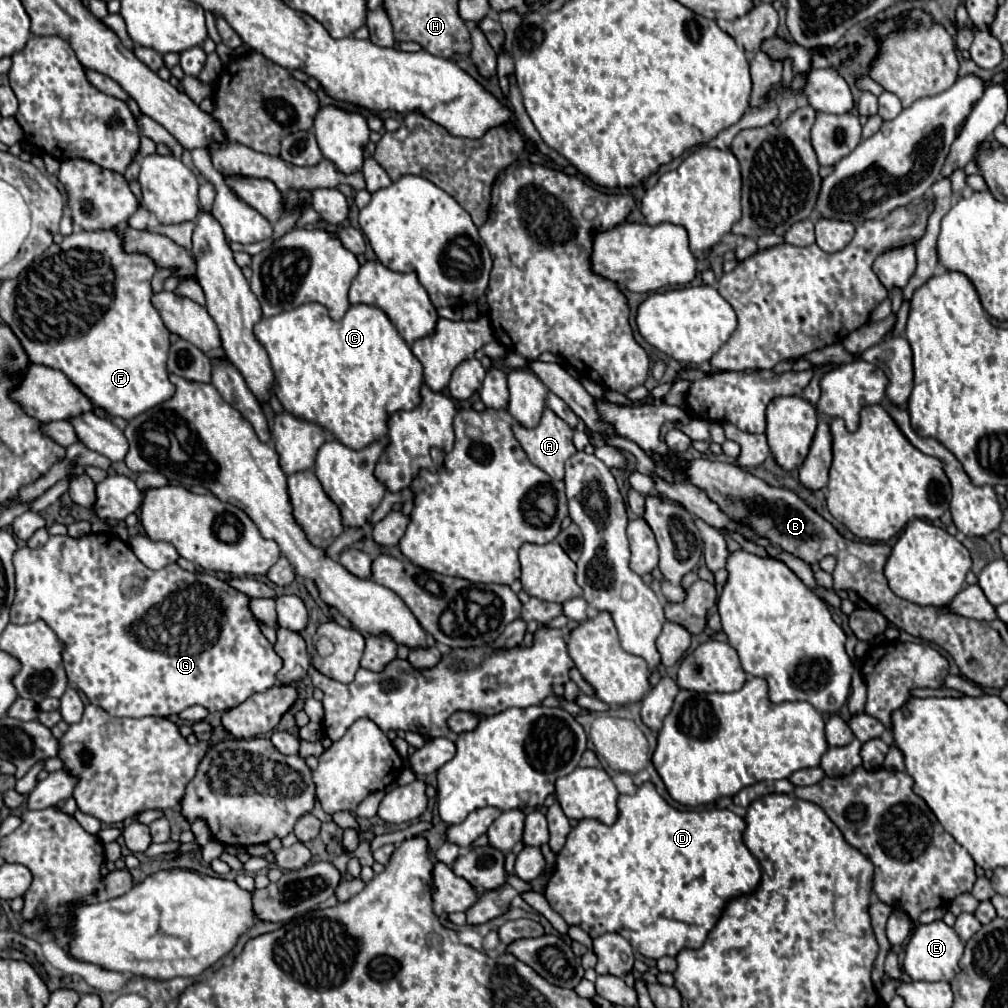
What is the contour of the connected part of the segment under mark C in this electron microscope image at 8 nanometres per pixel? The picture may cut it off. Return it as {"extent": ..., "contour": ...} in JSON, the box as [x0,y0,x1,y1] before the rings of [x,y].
{"extent":[255,303,423,449],"contour":[[[307,303],[267,319],[263,317],[255,325],[255,337],[269,355],[277,381],[275,395],[283,409],[299,419],[321,425],[349,449],[363,449],[387,437],[389,417],[397,411],[411,411],[421,403],[419,387],[423,383],[423,367],[389,317],[375,305],[351,305],[341,321],[333,321],[323,305]]]}

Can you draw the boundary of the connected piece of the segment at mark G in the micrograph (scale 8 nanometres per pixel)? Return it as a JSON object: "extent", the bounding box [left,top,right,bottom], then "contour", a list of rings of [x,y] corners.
{"extent":[11,533,281,717],"contour":[[[91,533],[89,537],[79,537],[73,539],[69,535],[57,535],[57,537],[49,537],[49,541],[39,547],[39,549],[31,549],[31,547],[21,547],[15,551],[13,557],[13,565],[15,565],[15,601],[11,605],[11,623],[15,625],[25,625],[25,623],[33,623],[37,619],[43,619],[53,633],[57,635],[59,643],[63,645],[63,663],[65,663],[65,671],[69,681],[85,693],[85,697],[93,703],[103,707],[109,715],[113,717],[147,717],[147,715],[155,715],[155,717],[169,717],[169,715],[177,715],[183,709],[191,707],[191,705],[201,705],[207,711],[215,713],[215,711],[227,711],[233,705],[239,705],[241,701],[245,701],[249,695],[257,693],[257,691],[265,691],[269,689],[269,685],[275,685],[275,673],[281,669],[281,657],[277,657],[277,653],[273,653],[273,645],[261,635],[255,617],[251,615],[247,601],[249,597],[231,589],[225,581],[221,581],[215,575],[209,575],[205,571],[197,573],[189,573],[183,571],[177,563],[171,563],[159,571],[147,569],[145,565],[141,565],[141,561],[137,561],[137,557],[133,557],[133,551],[129,549],[129,545],[121,539],[113,539],[109,533]]]}

